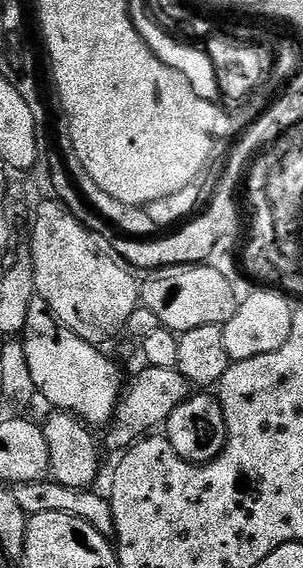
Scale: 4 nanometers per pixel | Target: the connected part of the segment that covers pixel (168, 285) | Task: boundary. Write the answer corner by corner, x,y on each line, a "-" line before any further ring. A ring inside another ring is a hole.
206,263
154,269
146,277
149,278
139,285
140,304
152,311
164,328
172,329
178,335
191,331
191,327
224,326
237,310
231,283

